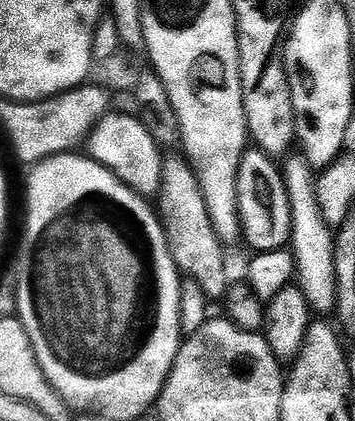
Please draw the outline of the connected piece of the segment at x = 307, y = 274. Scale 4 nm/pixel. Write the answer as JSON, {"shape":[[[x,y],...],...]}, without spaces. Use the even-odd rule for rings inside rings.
{"shape":[[[291,155],[286,158],[287,162],[282,162],[281,172],[283,182],[289,195],[289,207],[291,208],[291,240],[289,242],[290,252],[293,254],[293,269],[297,274],[297,284],[301,292],[305,295],[307,304],[319,315],[331,315],[335,312],[335,300],[337,299],[337,279],[335,278],[335,237],[332,226],[327,224],[327,220],[321,215],[321,207],[317,203],[316,174],[307,177],[308,169],[303,169],[299,165],[299,155]],[[295,169],[303,173],[303,177],[295,177]]]}

